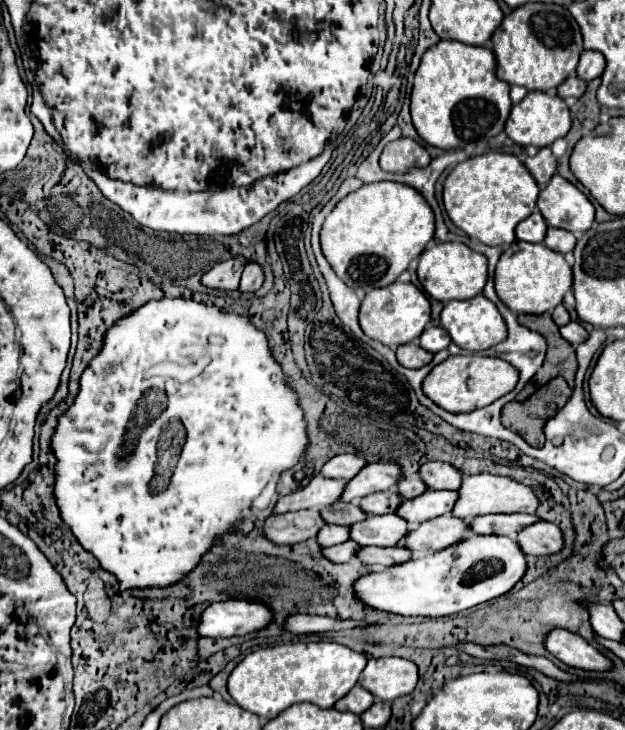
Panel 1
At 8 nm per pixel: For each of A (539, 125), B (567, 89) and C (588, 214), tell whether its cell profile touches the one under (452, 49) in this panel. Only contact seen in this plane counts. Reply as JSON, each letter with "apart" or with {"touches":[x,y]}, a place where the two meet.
{"A":{"touches":[508,117]},"B":"apart","C":"apart"}

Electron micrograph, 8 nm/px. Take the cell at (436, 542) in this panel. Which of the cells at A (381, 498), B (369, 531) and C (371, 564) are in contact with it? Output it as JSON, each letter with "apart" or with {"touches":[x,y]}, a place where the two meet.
{"A":"apart","B":{"touches":[406,536]},"C":{"touches":[409,549]}}

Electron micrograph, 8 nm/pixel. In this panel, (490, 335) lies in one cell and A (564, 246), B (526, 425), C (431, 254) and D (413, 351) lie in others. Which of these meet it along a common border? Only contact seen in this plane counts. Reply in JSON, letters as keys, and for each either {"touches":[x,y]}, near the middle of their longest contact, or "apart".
{"A":"apart","B":"apart","C":{"touches":[463,299]},"D":"apart"}

